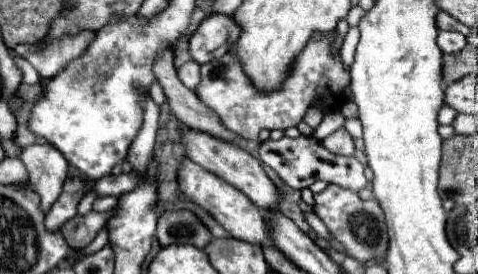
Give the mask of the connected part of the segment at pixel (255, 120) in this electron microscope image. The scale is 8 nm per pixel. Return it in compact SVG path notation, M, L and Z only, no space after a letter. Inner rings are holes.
M316 33L314 39L306 45L306 49L298 55L288 81L276 93L270 95L258 93L252 87L250 79L244 75L234 53L226 53L220 61L202 65L202 81L194 89L194 93L208 109L212 109L220 117L226 129L234 131L244 139L256 141L262 129L286 131L288 127L296 127L302 121L306 109L314 103L314 97L322 99L324 105L332 109L334 103L338 103L344 97L344 87L350 83L350 75L344 71L340 57L330 55L330 43L334 35L336 33L328 35Z

